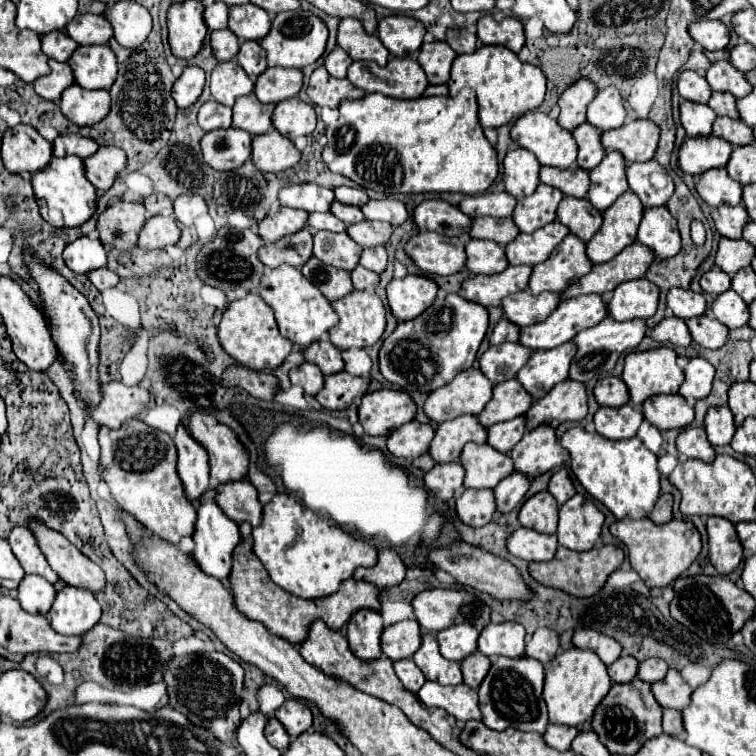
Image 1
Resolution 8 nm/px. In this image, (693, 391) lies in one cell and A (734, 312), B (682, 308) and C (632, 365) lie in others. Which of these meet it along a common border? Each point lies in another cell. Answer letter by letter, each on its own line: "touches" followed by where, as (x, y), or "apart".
A: apart
B: apart
C: touches (682, 382)

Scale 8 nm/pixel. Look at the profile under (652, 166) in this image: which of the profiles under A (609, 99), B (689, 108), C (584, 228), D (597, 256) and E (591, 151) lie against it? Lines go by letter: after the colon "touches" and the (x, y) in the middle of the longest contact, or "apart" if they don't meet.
A: apart
B: apart
C: apart
D: touches (638, 198)
E: apart

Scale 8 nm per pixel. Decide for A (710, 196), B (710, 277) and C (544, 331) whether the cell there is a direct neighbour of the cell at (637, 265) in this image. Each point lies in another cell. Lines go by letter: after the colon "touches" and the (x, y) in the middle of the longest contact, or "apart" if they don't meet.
A: apart
B: apart
C: touches (583, 294)

